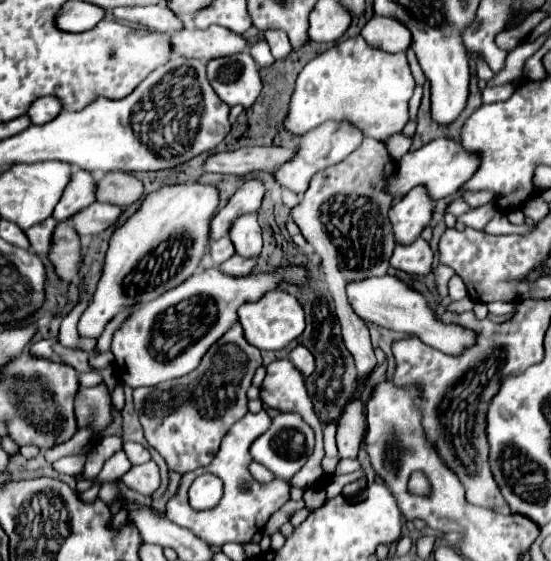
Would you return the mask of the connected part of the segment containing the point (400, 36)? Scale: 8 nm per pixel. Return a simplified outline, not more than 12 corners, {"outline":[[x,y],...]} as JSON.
{"outline":[[373,16],[361,36],[373,48],[391,54],[413,44],[399,20]]}

